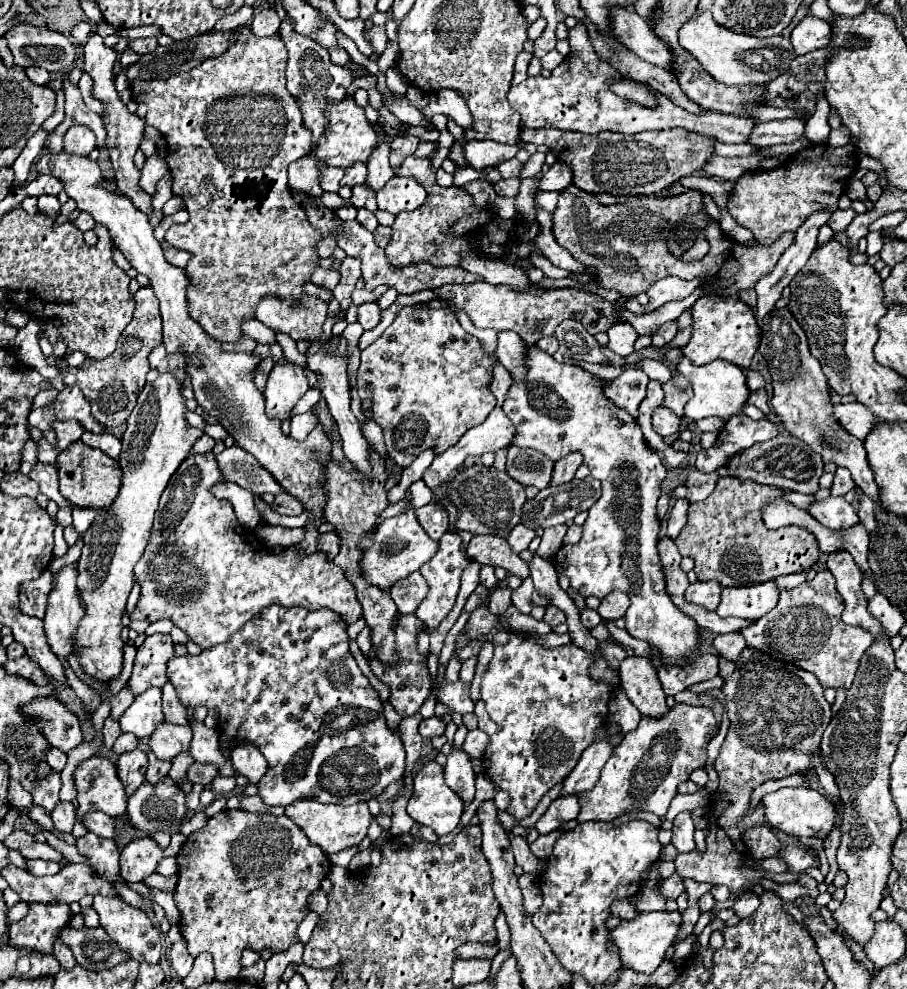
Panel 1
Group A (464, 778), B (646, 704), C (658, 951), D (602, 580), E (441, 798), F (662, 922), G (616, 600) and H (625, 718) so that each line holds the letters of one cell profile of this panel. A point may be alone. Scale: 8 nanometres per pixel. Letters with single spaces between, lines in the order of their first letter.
A
B
C F
D
E
G
H

